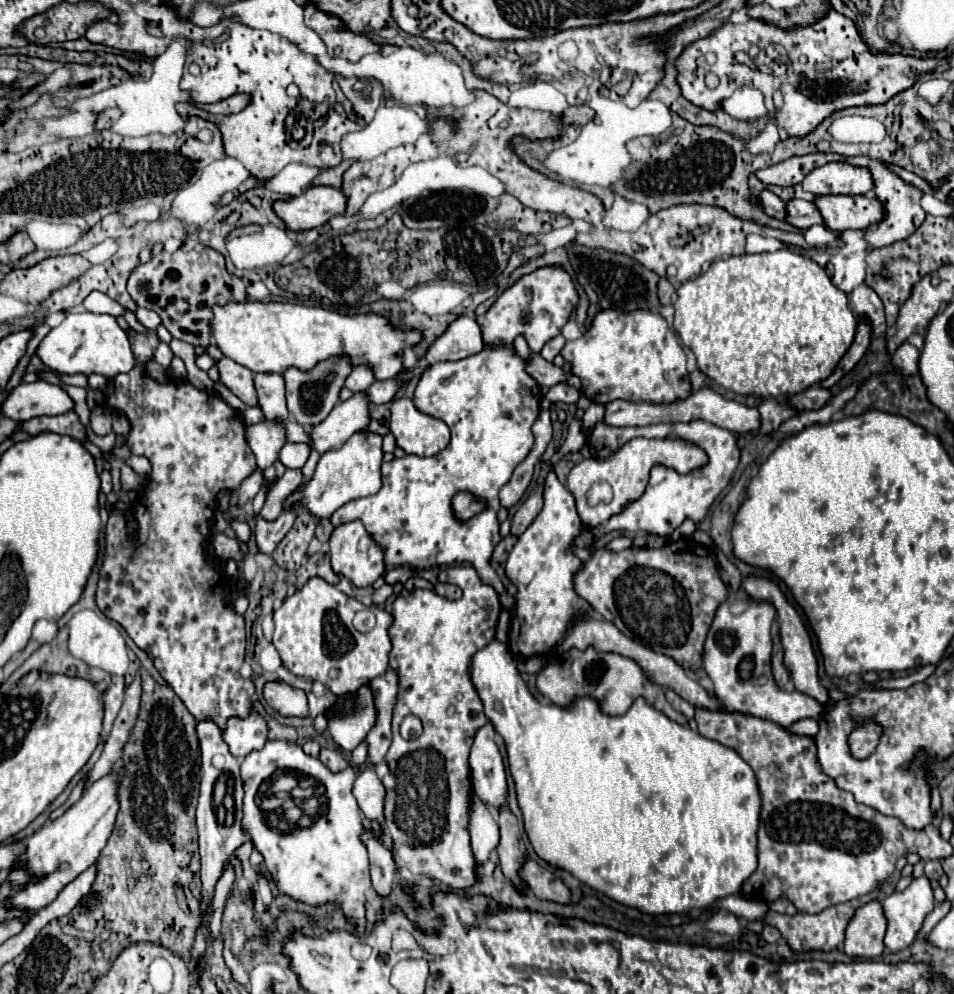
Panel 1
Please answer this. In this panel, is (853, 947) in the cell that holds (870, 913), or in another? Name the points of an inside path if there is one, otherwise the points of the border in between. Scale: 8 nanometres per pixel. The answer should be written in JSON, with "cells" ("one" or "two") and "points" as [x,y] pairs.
{"cells":"one","points":[[860,930]]}

